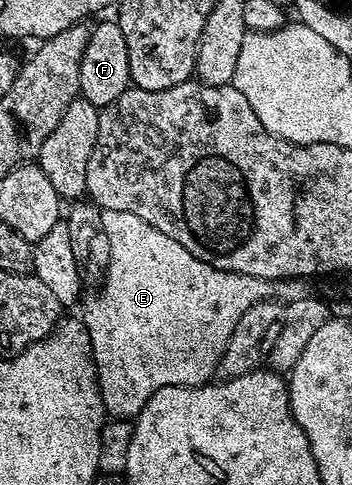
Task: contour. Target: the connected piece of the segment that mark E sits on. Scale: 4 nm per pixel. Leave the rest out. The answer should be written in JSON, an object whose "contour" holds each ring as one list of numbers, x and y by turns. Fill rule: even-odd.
{"contour":[[102,210,101,221,106,237,110,241,109,261,103,272,100,284,104,284,101,285,100,292,90,296,88,300,87,298,83,300,84,316,82,316,82,322,90,337,90,354,96,363,96,376,102,393,104,409,113,420,135,420,140,410,146,405,146,401,150,401,150,397,154,397,154,393,163,387,199,387,209,382,217,374,219,361,223,357,224,350,227,349,227,343,234,333,234,327,241,320,242,313,246,309,250,309,252,305,264,300,275,299,279,300,281,304,287,305,315,296,316,291,314,291,313,285,315,282,309,278,278,279,273,282,271,279,250,277,246,273,230,273,226,269,214,269,214,265,206,265,206,261,198,261,198,257,194,257,194,253,190,253,190,249,182,249,182,245,178,245,178,241,174,241,174,237,166,237,166,233,162,233,162,229,154,229,154,225,146,225,146,221,142,221,142,217,134,217,134,213,129,211]]}

